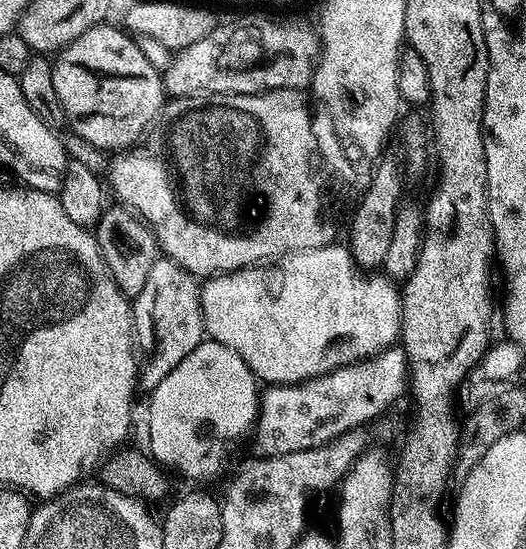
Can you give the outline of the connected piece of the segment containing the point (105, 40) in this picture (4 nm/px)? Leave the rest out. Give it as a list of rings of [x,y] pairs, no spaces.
[[[110,22],[92,26],[52,60],[52,82],[64,106],[69,131],[84,138],[84,142],[92,142],[92,146],[103,148],[108,154],[118,154],[135,147],[147,135],[146,127],[159,119],[164,107],[162,73],[149,64],[148,58],[144,58],[137,39],[129,31],[119,28],[113,28]]]

